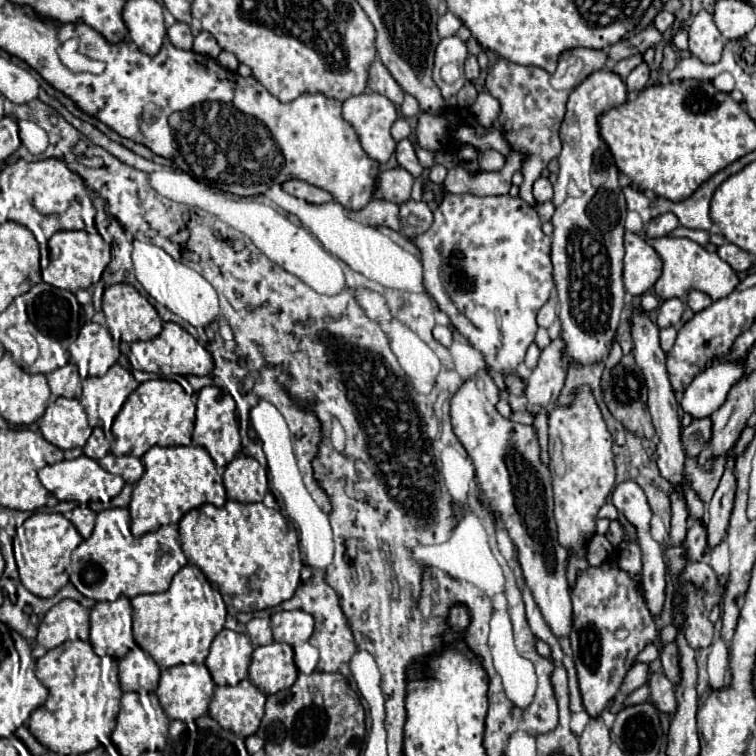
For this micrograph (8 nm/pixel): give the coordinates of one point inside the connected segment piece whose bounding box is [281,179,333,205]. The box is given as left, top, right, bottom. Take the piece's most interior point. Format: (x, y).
(300, 189)

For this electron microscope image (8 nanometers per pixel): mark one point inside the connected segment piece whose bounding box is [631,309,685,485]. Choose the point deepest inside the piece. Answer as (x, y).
(650, 357)

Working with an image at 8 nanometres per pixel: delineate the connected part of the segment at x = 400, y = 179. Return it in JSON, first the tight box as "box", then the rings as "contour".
{"box":[377,167,413,205],"contour":[[[399,167],[383,171],[377,177],[377,197],[401,205],[411,199],[411,185],[413,185],[413,175],[407,169]]]}

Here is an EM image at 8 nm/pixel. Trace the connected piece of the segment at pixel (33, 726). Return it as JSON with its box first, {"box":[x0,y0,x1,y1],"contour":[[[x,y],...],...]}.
{"box":[29,641,123,755],"contour":[[[65,641],[37,659],[37,677],[49,689],[45,705],[29,717],[29,731],[41,745],[57,755],[81,755],[97,745],[112,743],[111,731],[123,695],[117,659],[108,655],[97,657],[89,641]]]}

